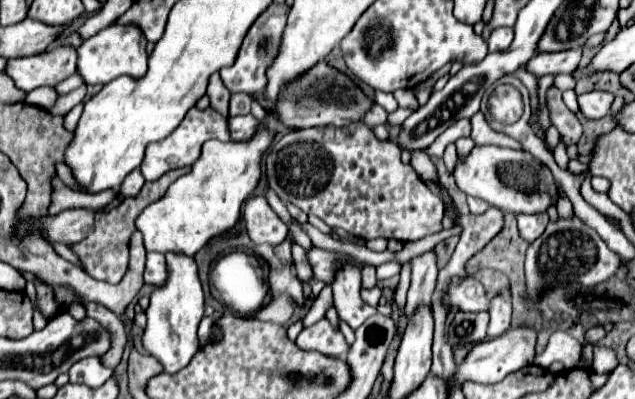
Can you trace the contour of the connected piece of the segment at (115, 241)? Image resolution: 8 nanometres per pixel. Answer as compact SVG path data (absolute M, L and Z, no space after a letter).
M190 167L172 169L172 171L164 173L160 179L156 179L152 183L144 183L142 191L136 197L126 197L124 201L120 201L118 207L102 211L94 233L88 239L72 245L72 251L80 257L80 261L84 263L86 271L92 277L96 275L96 279L100 279L100 281L122 281L124 273L128 271L128 243L130 243L130 235L136 231L136 225L134 225L136 215L140 215L140 211L144 207L148 207L148 203L154 203L156 199L160 199L164 195L164 191L170 187L170 183L174 183L180 175L184 175L188 171L190 171Z

